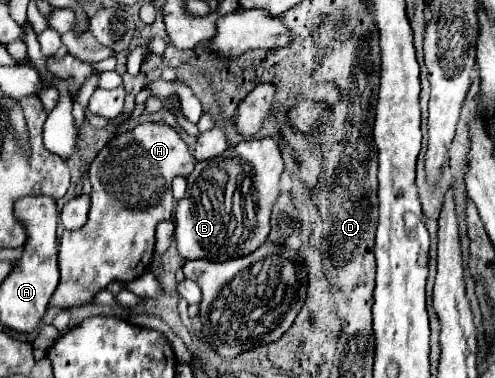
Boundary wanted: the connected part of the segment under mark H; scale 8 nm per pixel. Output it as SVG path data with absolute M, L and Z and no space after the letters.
M146 122L138 124L134 130L120 134L110 140L94 158L90 166L90 184L92 184L92 206L88 222L80 232L62 232L60 238L60 284L50 300L50 306L72 308L86 304L92 296L104 290L110 282L130 282L144 274L154 256L154 232L156 224L170 220L174 212L172 198L172 180L176 176L188 176L194 170L194 156L180 138L180 134L164 122Z

